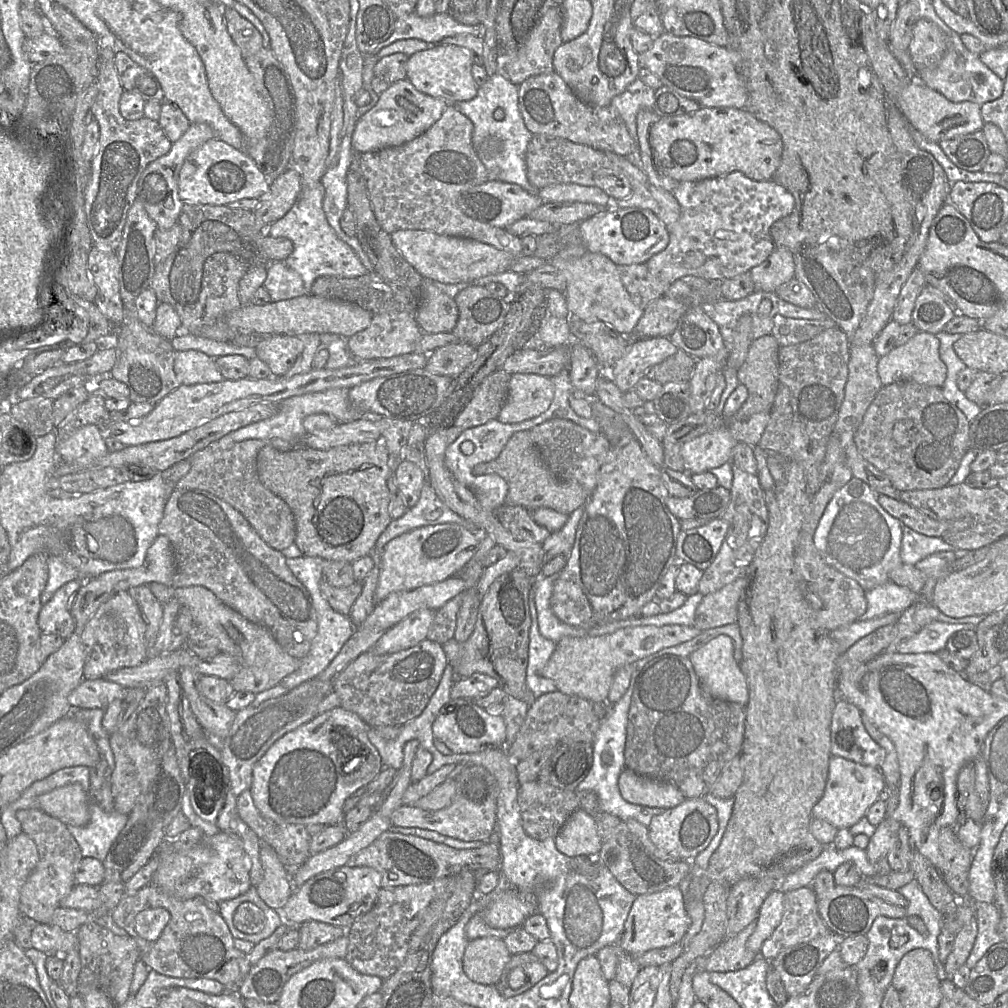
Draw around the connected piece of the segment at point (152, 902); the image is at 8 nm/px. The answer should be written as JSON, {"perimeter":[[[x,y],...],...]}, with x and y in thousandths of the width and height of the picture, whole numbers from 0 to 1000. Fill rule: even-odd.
{"perimeter":[[[149,876],[131,888],[123,887],[110,908],[115,918],[134,933],[138,950],[158,966],[205,970],[215,972],[223,979],[230,978],[238,967],[239,954],[244,946],[233,940],[232,931],[220,909],[203,899],[199,891],[177,891]],[[152,901],[165,902],[169,913],[157,932],[147,934],[135,926],[134,910],[140,904]]]}

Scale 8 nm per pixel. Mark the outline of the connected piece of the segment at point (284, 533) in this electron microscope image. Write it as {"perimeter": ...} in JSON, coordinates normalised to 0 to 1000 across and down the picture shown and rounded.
{"perimeter":[[[278,435],[245,436],[225,445],[219,445],[215,438],[210,438],[188,454],[188,465],[174,480],[173,485],[198,485],[212,490],[236,506],[268,543],[280,547],[292,539],[294,521],[285,499],[265,485],[256,473],[255,450],[263,441],[281,448],[292,444]]]}

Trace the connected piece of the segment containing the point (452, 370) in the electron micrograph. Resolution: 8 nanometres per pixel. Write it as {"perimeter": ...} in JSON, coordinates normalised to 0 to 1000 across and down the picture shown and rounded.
{"perimeter":[[[447,340],[425,351],[421,365],[431,371],[451,375],[469,358],[472,348],[472,344],[463,340]]]}

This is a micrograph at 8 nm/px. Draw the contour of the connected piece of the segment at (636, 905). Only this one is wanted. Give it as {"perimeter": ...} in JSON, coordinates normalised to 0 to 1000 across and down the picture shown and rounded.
{"perimeter":[[[664,880],[654,885],[631,888],[619,916],[613,939],[626,948],[638,946],[676,936],[686,918],[680,902],[680,887],[674,880]]]}

